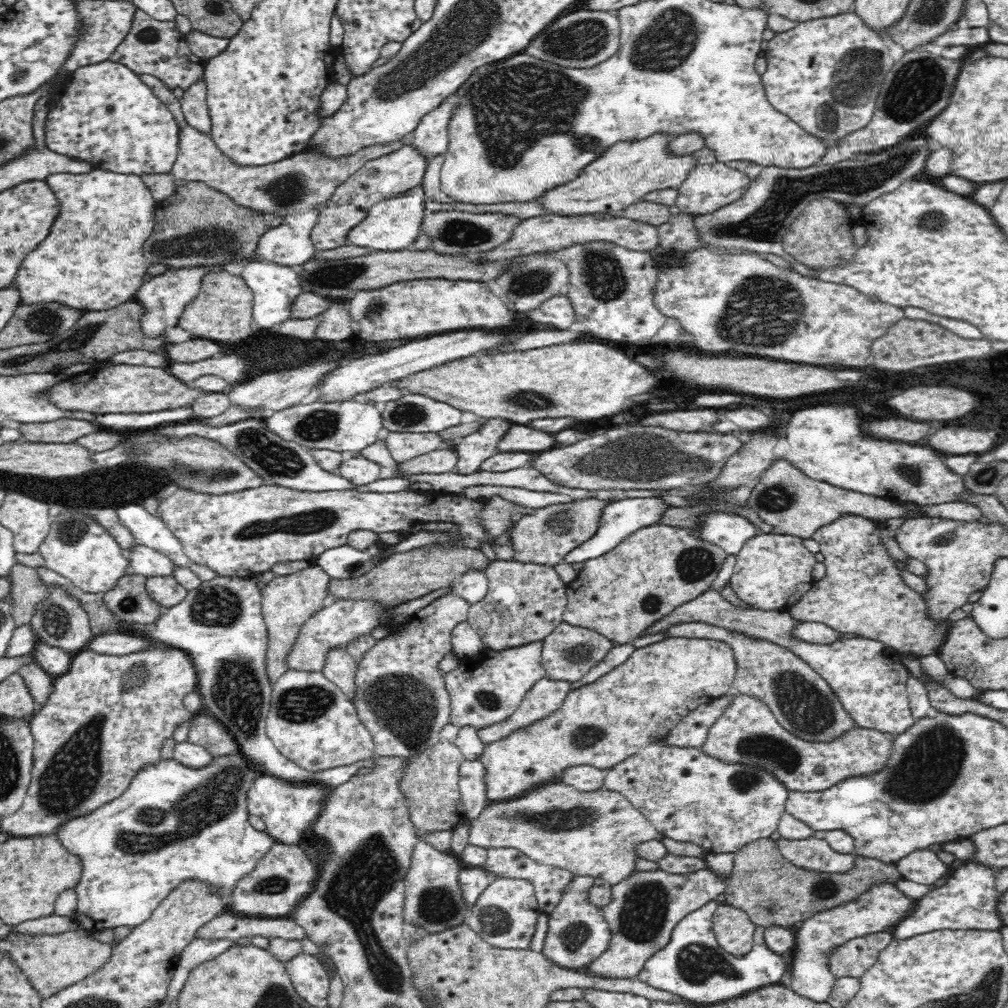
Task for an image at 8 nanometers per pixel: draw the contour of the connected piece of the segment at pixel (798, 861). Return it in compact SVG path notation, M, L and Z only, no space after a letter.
M822 838L804 840L777 840L781 854L792 864L809 871L847 873L855 867L855 855L840 854Z

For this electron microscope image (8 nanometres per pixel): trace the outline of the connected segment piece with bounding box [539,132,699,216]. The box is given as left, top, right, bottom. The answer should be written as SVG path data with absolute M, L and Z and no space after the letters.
M654 132L649 138L636 141L621 141L610 146L606 152L596 158L572 182L549 190L540 198L554 215L578 216L578 214L621 213L627 206L633 205L646 194L655 190L678 188L686 177L698 166L698 159L690 154L674 154L670 149L673 134Z

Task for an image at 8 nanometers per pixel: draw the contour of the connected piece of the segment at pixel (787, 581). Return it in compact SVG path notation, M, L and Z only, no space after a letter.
M784 534L752 536L733 558L734 569L728 584L744 604L760 610L788 611L812 588L813 569L817 565L815 554L804 547L803 539Z

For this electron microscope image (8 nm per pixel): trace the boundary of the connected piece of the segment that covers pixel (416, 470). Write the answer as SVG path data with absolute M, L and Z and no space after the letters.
M452 448L429 452L399 465L404 474L444 474L450 472L458 462L458 455Z

